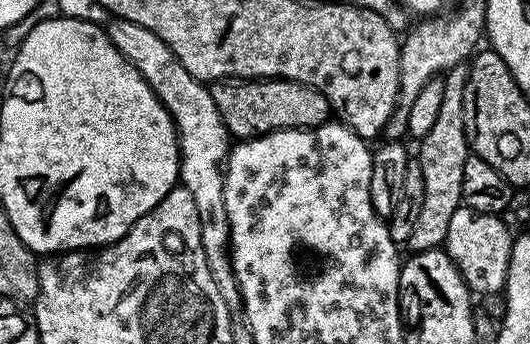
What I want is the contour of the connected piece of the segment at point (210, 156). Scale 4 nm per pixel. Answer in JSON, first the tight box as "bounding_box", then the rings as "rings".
{"bounding_box":[107,18,241,312],"rings":[[[113,18],[108,23],[107,33],[111,44],[115,44],[115,48],[119,48],[123,56],[127,56],[127,60],[141,73],[143,80],[147,80],[157,99],[165,105],[173,118],[173,127],[177,130],[177,147],[181,153],[179,182],[195,199],[203,252],[207,256],[207,268],[211,268],[211,280],[215,280],[215,288],[219,288],[219,296],[223,296],[230,312],[240,311],[241,290],[233,275],[227,204],[223,204],[225,159],[229,157],[231,135],[223,124],[223,116],[219,116],[219,108],[215,108],[213,91],[206,83],[191,76],[191,72],[187,72],[183,64],[179,64],[175,52],[171,52],[171,48],[167,48],[167,44],[163,44],[163,40],[155,36],[155,32],[147,32],[147,28],[131,24],[131,20]]]}

